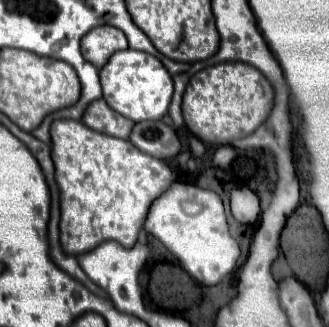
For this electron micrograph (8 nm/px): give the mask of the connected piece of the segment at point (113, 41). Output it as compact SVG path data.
M96 26L82 38L80 48L82 48L82 56L90 64L102 68L114 52L128 48L128 42L126 42L124 32L120 32L118 28Z

